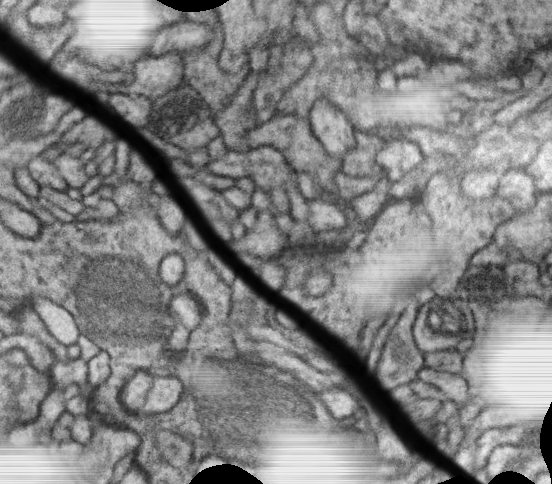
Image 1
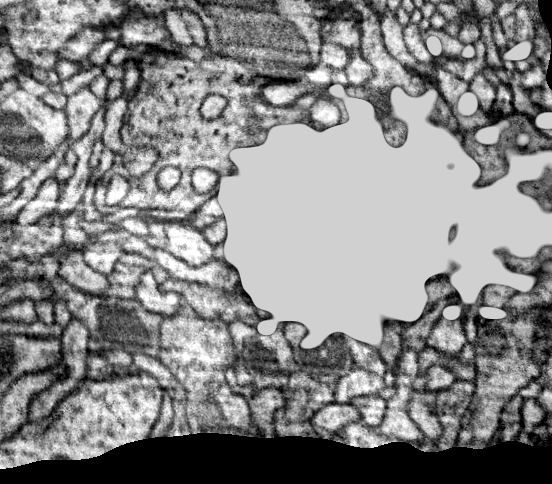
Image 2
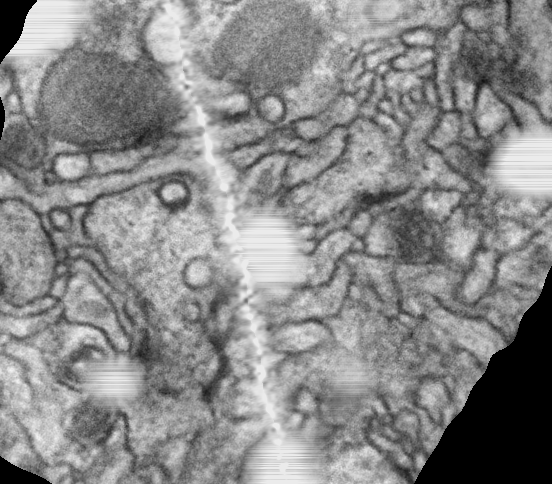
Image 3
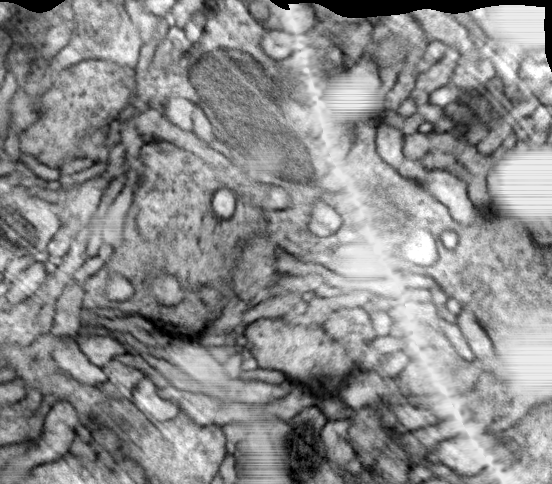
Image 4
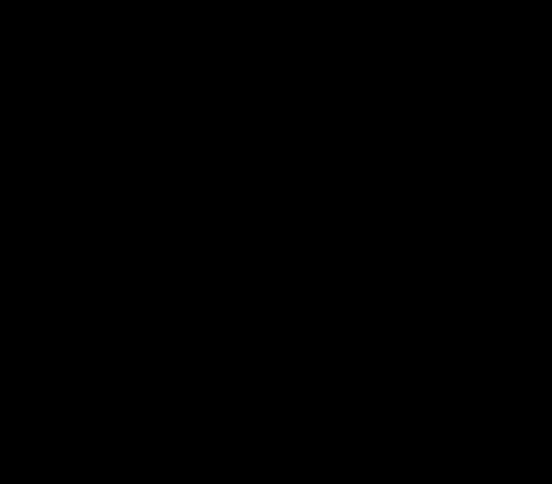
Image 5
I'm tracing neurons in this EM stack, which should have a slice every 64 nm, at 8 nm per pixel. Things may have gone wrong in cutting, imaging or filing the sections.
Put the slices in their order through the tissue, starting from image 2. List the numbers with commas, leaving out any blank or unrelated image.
2, 4, 3, 1

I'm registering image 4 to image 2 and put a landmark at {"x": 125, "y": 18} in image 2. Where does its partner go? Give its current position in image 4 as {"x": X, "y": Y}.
{"x": 131, "y": 110}

